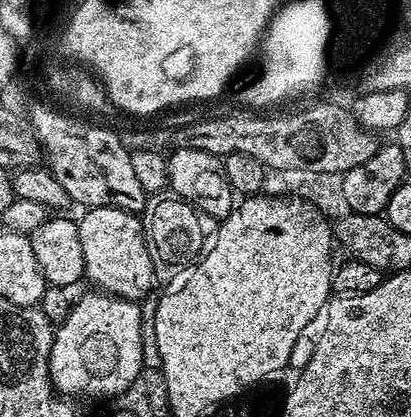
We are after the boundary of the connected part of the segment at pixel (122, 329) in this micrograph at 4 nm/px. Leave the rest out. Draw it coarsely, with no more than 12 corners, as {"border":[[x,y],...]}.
{"border":[[91,290],[57,324],[62,397],[125,396],[144,368],[142,311]]}

